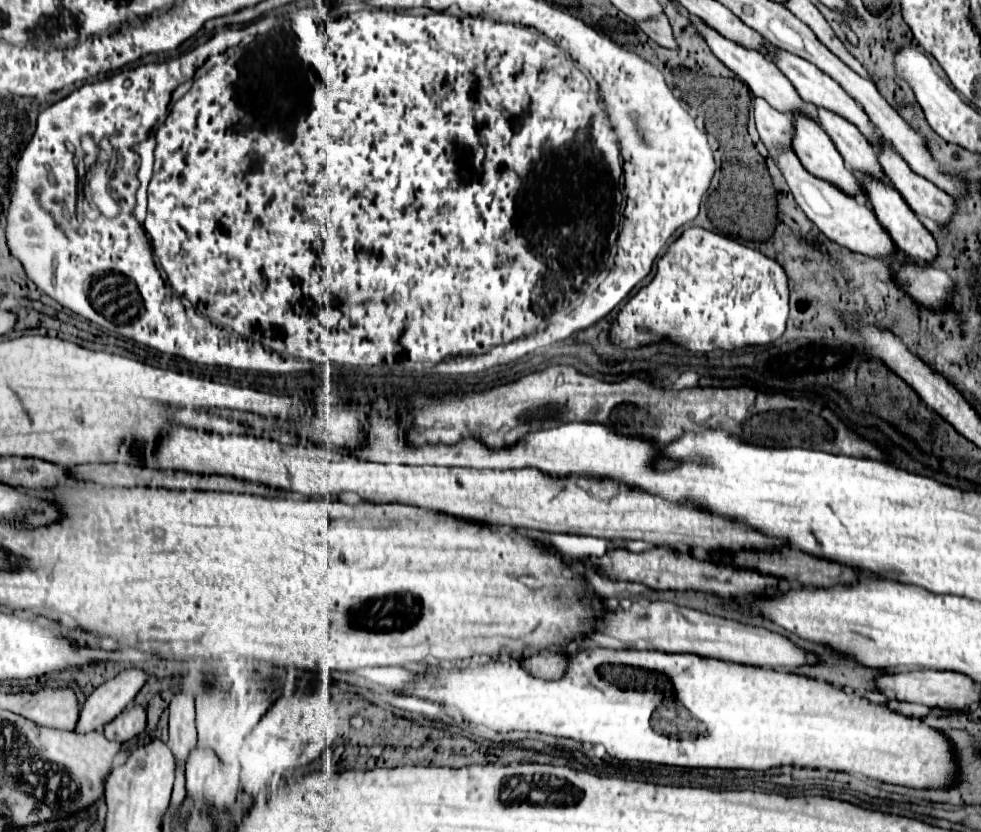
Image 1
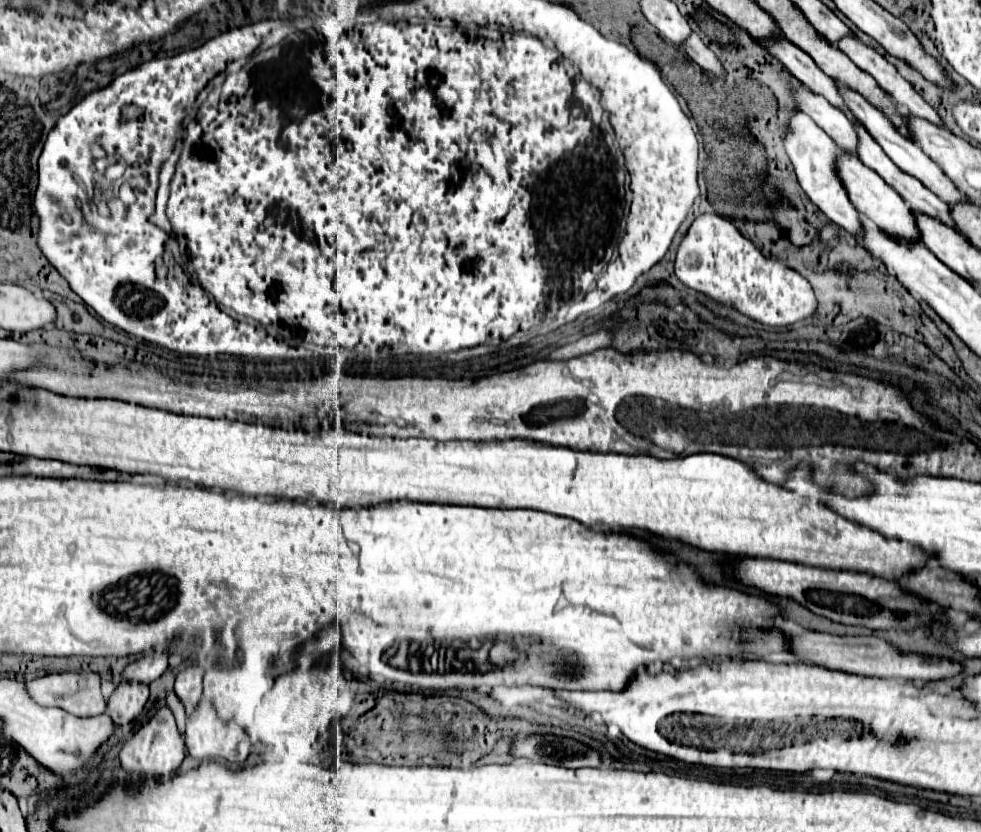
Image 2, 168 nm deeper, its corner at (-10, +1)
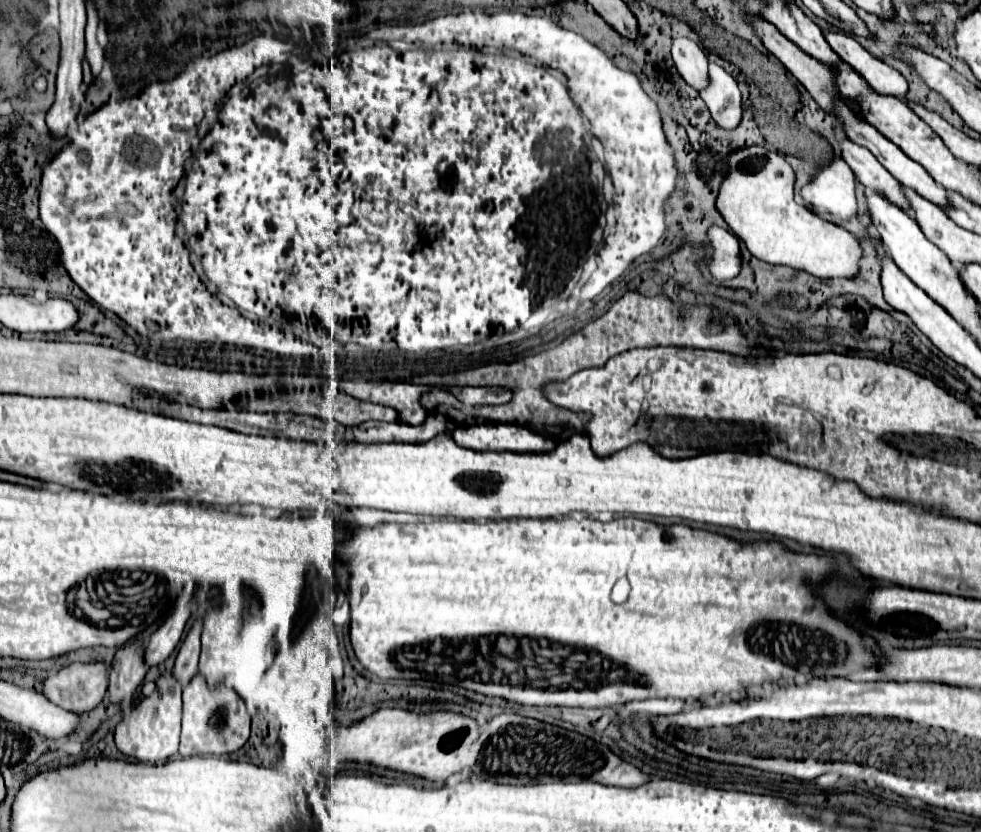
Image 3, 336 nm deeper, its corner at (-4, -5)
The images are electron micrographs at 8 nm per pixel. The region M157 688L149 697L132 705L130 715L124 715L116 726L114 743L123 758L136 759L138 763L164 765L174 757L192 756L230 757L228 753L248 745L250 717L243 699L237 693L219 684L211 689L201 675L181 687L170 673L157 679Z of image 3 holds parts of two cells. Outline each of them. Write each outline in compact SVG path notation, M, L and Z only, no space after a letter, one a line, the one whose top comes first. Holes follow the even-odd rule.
M170 673L162 674L156 683L155 692L132 705L130 715L127 716L126 713L116 726L114 743L123 758L131 757L143 764L164 765L179 754L183 688Z
M196 674L192 681L183 687L181 695L183 711L181 717L181 737L178 757L217 756L230 757L228 753L238 751L248 745L250 737L250 717L243 699L237 693L219 684L211 689L201 675Z

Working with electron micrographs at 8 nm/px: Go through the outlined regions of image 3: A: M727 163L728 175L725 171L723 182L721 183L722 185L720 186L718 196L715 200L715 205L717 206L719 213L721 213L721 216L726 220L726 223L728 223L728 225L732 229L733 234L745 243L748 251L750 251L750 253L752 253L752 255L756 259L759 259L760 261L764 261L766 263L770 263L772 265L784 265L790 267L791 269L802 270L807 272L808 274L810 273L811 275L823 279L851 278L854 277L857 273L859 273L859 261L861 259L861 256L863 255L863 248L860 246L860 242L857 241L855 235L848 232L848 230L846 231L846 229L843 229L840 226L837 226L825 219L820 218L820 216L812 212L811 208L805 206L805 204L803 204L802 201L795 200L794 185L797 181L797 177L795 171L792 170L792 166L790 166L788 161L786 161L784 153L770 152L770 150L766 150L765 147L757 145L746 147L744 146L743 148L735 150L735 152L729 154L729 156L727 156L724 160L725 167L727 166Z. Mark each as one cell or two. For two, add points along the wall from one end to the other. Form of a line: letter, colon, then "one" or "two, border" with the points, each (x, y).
A: one

